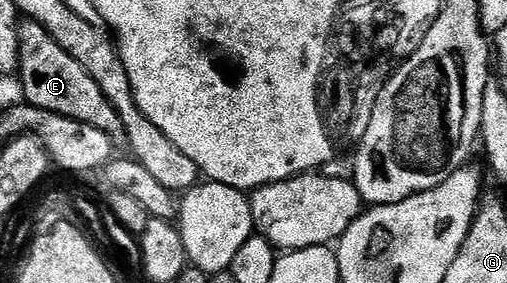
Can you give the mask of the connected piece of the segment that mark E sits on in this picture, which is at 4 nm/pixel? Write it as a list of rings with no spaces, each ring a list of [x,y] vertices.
[[[24,19],[18,25],[20,40],[20,66],[17,71],[19,86],[24,90],[25,102],[33,108],[47,110],[57,116],[95,126],[103,130],[116,145],[127,142],[122,119],[103,94],[97,82],[87,74],[83,66],[67,54],[43,27],[33,20]]]

